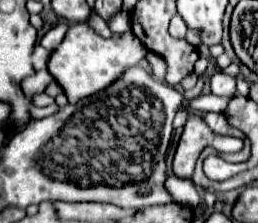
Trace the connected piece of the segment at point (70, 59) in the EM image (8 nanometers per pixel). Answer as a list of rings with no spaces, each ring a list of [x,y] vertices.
[[[87,19],[83,23],[75,23],[67,31],[61,45],[51,53],[49,73],[63,87],[69,103],[75,103],[83,97],[101,93],[101,89],[107,89],[107,85],[113,85],[123,75],[123,69],[137,65],[145,57],[145,53],[145,45],[131,31],[111,39],[103,39],[89,27]]]

